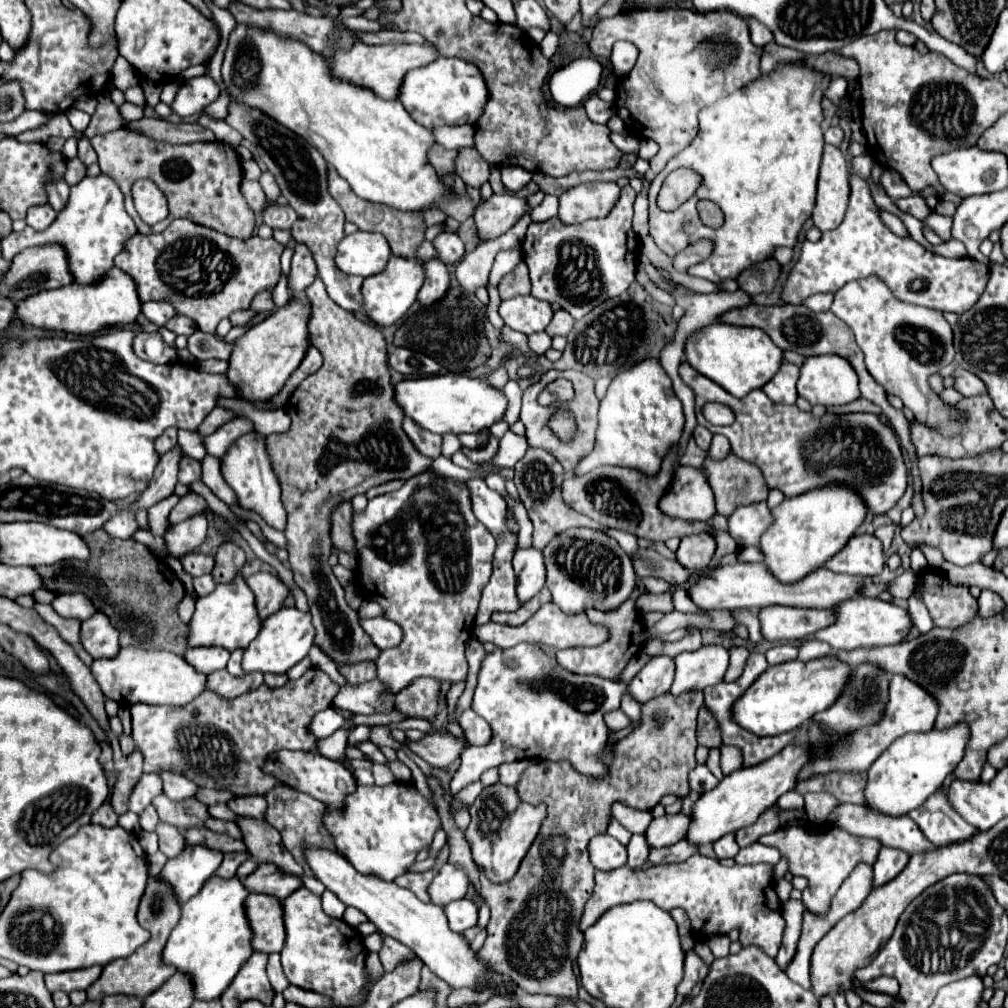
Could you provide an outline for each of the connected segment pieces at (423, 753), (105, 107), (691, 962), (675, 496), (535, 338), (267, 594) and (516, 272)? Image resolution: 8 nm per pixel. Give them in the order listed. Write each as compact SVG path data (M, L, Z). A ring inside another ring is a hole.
M428 734L422 740L414 742L414 740L406 740L404 746L418 754L422 760L430 762L432 766L448 766L452 764L456 758L460 758L464 746L458 738L454 738L452 734Z
M110 90L102 92L100 104L98 104L88 128L84 130L84 136L92 138L96 134L104 134L104 132L110 132L110 130L116 130L116 128L122 128L122 126L126 126L126 120L120 116L118 106L112 102Z
M694 950L688 952L684 960L684 980L678 984L678 994L682 994L684 998L690 996L696 982L700 982L706 974L708 974L708 966L698 958Z
M680 466L668 492L660 500L660 510L682 520L712 518L716 514L716 508L706 474L692 466Z
M540 332L540 334L530 334L528 336L528 346L532 348L532 352L536 354L544 354L552 344L552 338L546 334L546 332Z
M258 572L246 578L246 584L256 596L256 608L260 612L260 618L268 618L270 614L278 612L290 594L290 588L278 576L268 572Z
M520 262L512 272L502 276L498 284L498 292L502 300L508 300L520 294L530 294L530 278L528 278L528 268L524 262Z

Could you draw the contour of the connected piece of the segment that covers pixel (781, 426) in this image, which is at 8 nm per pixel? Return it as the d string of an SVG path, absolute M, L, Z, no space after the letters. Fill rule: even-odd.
M682 362L680 364L680 378L686 386L690 386L696 394L696 418L698 424L706 426L712 434L722 434L730 440L732 452L750 462L756 464L762 470L762 476L768 484L768 488L780 490L786 498L790 496L800 496L802 492L810 492L810 488L822 488L826 484L848 484L848 488L854 488L858 496L862 496L862 502L868 508L868 514L882 516L888 510L896 506L896 502L902 498L908 486L908 468L902 458L902 450L896 438L896 432L890 424L880 422L876 414L834 414L826 412L824 416L816 418L812 412L802 412L798 406L788 406L788 404L774 404L762 390L752 390L750 392L750 406L744 406L744 402L732 394L728 394L722 386L716 382L708 380L700 372L696 372L690 364ZM706 402L718 402L726 404L736 420L732 426L714 426L702 416L702 406Z

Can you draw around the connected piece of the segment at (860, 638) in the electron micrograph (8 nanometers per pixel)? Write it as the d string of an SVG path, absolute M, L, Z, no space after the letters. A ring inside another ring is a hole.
M850 598L836 606L836 622L824 630L814 634L816 640L830 644L834 650L854 650L854 648L868 648L868 646L886 646L902 642L908 632L912 630L912 618L908 610L892 604L882 602L878 598Z

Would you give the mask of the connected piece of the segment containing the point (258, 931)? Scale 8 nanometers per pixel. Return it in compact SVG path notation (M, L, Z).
M250 894L246 900L246 914L254 930L254 950L266 954L280 952L286 940L282 902L268 894Z

